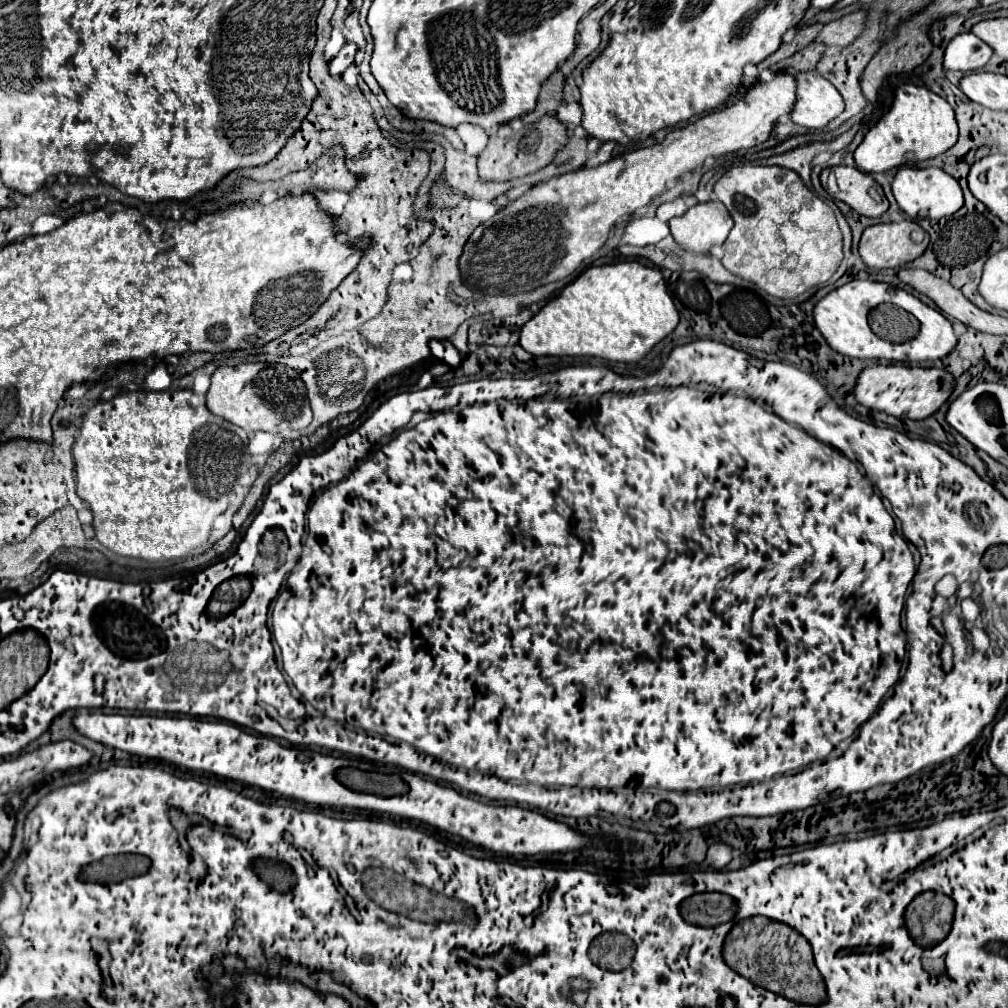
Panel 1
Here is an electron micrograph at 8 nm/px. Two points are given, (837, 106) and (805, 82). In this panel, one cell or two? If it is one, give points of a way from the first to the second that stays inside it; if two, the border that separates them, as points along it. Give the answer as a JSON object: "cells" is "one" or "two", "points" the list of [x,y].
{"cells":"one","points":[[815,99]]}

